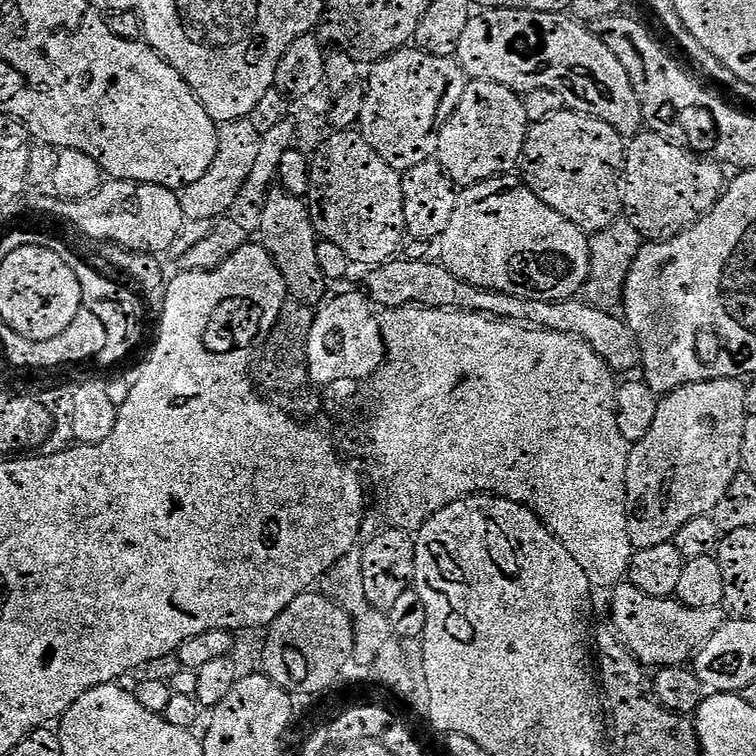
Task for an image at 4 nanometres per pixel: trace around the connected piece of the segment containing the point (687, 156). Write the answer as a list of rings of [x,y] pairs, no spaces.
[[[651,130],[637,132],[627,144],[622,212],[641,237],[664,238],[691,228],[724,195],[725,169],[717,161],[689,152]]]

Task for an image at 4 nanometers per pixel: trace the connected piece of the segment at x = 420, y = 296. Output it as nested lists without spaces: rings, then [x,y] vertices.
[[[408,258],[408,304],[434,308],[456,307],[467,312],[482,312],[484,315],[515,320],[517,323],[526,323],[533,327],[570,333],[586,341],[613,373],[620,374],[637,369],[640,351],[631,330],[619,315],[604,312],[590,304],[580,302],[578,298],[563,301],[528,300],[476,287],[472,283],[458,279],[443,263],[434,262]]]

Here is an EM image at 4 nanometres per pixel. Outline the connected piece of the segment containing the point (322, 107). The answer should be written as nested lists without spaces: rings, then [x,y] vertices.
[[[315,92],[310,95],[297,97],[291,103],[293,106],[290,114],[261,133],[257,159],[255,159],[253,167],[250,169],[250,175],[248,175],[242,189],[235,196],[234,202],[228,211],[229,220],[237,223],[241,232],[251,234],[251,232],[259,231],[265,200],[275,183],[273,180],[284,160],[286,152],[302,150],[311,153],[323,143],[326,136],[323,123],[327,123],[331,111],[331,103],[329,96],[327,97],[322,93]]]

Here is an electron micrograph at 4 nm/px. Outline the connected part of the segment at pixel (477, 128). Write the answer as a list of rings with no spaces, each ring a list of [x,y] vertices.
[[[472,80],[448,121],[439,125],[435,159],[453,184],[467,186],[511,173],[521,163],[530,119],[519,95],[493,80]]]

